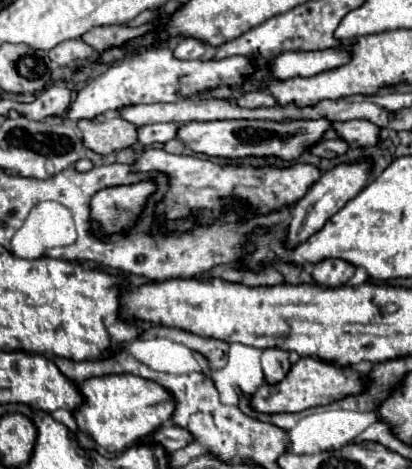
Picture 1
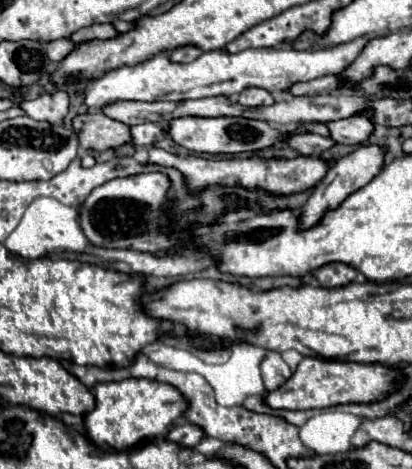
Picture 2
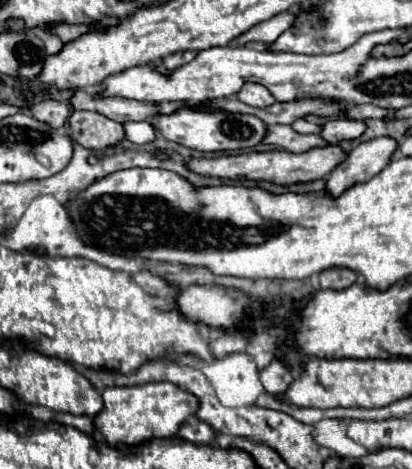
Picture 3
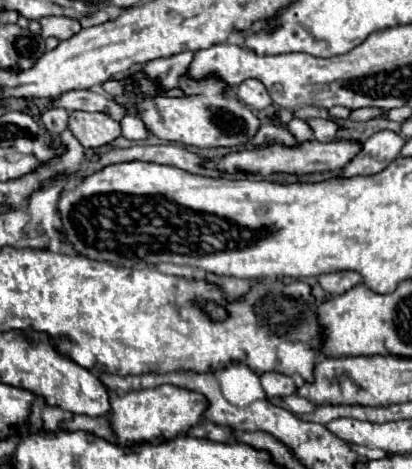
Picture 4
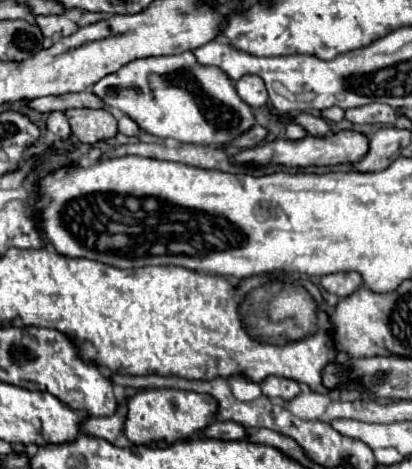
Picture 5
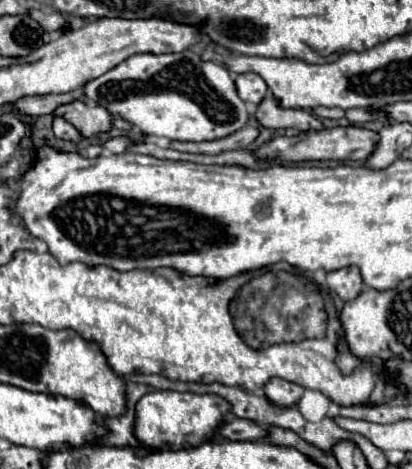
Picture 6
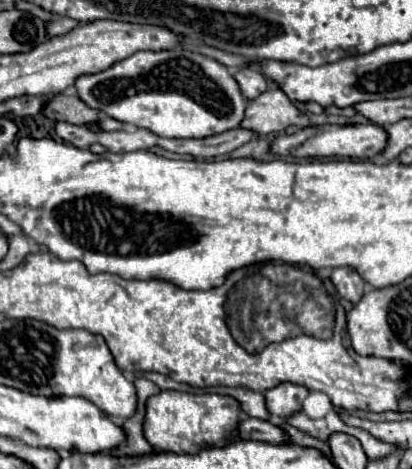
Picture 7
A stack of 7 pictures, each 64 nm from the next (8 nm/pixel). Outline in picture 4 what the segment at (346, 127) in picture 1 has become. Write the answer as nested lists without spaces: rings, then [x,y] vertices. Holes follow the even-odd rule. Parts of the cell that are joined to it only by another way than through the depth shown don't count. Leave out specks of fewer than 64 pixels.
[[[314,118],[314,120],[310,120],[308,124],[312,126],[314,136],[316,136],[318,142],[332,142],[332,140],[336,138],[338,130],[340,130],[338,122],[334,122],[334,120],[320,120],[320,118]]]

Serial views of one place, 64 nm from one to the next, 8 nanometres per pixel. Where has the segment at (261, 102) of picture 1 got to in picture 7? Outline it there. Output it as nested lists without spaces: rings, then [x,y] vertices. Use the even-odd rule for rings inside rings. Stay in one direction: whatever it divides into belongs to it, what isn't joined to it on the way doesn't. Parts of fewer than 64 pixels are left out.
[[[250,66],[240,68],[234,78],[240,84],[240,90],[242,90],[242,94],[244,94],[246,100],[254,100],[256,96],[260,96],[260,92],[268,90],[266,78],[256,68],[250,68]]]

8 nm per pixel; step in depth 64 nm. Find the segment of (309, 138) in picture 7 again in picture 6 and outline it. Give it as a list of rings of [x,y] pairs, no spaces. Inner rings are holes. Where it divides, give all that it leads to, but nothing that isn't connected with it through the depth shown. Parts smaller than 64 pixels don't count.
[[[348,126],[348,128],[326,128],[320,134],[318,132],[300,132],[294,138],[288,136],[276,136],[270,142],[262,144],[260,148],[256,148],[256,156],[264,158],[264,160],[282,160],[282,162],[364,162],[374,146],[378,142],[378,134],[366,128],[358,128],[358,126]]]

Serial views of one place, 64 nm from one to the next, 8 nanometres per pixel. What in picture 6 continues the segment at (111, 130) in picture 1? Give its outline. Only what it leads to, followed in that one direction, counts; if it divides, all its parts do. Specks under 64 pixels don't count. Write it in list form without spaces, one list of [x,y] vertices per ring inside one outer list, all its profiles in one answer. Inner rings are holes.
[[[72,102],[60,106],[54,114],[66,118],[84,138],[92,138],[96,134],[112,130],[112,114],[92,102]]]

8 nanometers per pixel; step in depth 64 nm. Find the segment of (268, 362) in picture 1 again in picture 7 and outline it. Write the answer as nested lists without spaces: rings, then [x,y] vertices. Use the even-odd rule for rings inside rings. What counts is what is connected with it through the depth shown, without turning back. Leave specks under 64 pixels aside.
[[[280,382],[278,386],[264,392],[266,406],[276,422],[282,422],[290,414],[298,412],[302,408],[304,398],[308,396],[308,388],[292,382]]]

